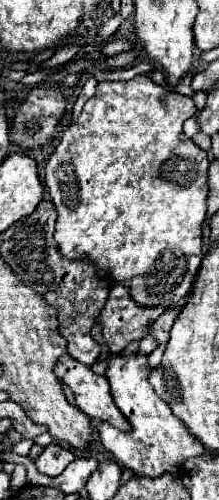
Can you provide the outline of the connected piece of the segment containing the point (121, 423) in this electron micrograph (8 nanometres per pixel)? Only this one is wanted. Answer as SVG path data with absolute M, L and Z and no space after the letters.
M67 353L59 359L55 375L73 391L75 403L85 415L107 421L117 429L129 431L127 419L113 403L105 377L95 375L87 365L81 365Z

